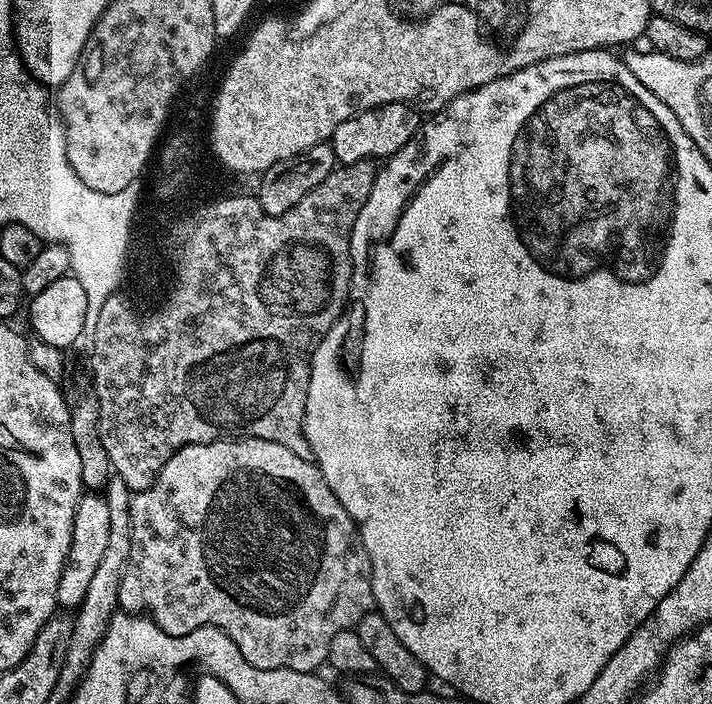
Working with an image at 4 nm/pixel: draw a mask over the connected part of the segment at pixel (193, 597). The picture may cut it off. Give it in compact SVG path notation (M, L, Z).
M229 438L209 444L191 444L174 453L154 483L144 492L135 493L132 499L130 558L122 578L119 607L136 617L147 617L167 636L190 634L199 628L217 628L231 638L234 646L238 646L240 658L250 662L250 666L262 670L285 668L315 673L320 670L318 668L325 667L330 638L339 632L355 629L357 622L367 612L373 611L372 567L360 537L360 529L338 502L338 498L334 498L334 490L330 490L326 478L315 463L298 458L294 450L286 450L286 446L278 446L278 442L266 442L258 438Z

